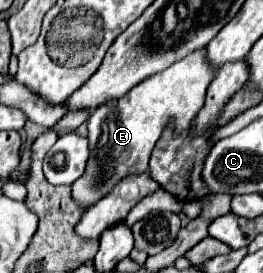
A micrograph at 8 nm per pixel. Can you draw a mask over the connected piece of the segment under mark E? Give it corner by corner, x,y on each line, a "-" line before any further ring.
203,47
185,55
179,63
167,67
167,71
151,75
151,79
139,83
139,87
133,87
121,99
97,107
87,121
91,157
83,177
73,183
73,199
83,207
89,207
105,197
125,175
147,171
151,151
169,119
173,119
179,129
187,129
203,107
205,93
213,77
215,65
207,59
207,49

